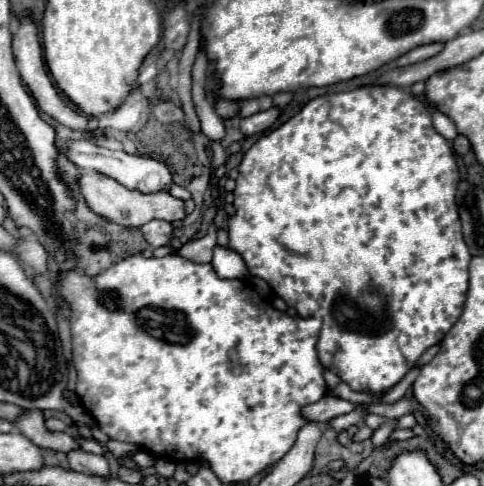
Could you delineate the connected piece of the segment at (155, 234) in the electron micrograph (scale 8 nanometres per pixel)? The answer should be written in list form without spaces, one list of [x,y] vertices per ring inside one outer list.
[[[153,219],[153,221],[145,223],[145,225],[141,227],[141,231],[143,231],[145,241],[147,241],[151,247],[161,247],[161,245],[165,245],[165,243],[171,239],[171,235],[173,235],[171,223],[169,223],[169,221],[161,221],[161,219]]]

